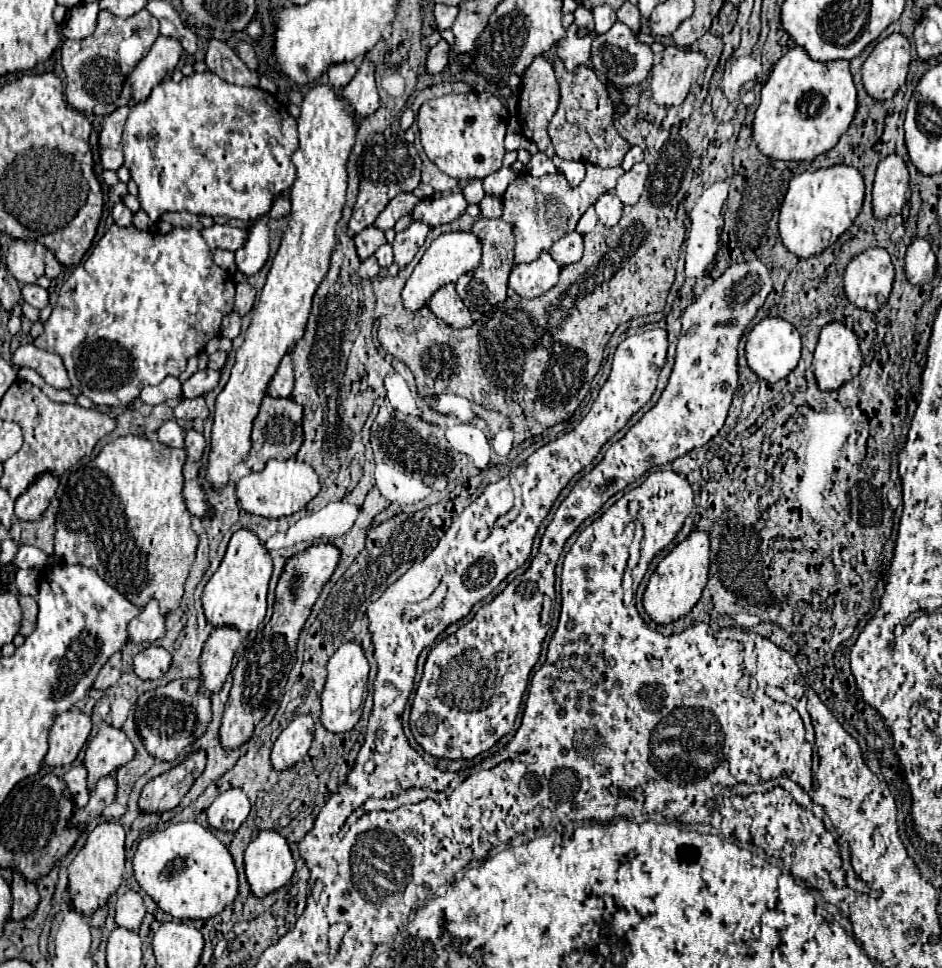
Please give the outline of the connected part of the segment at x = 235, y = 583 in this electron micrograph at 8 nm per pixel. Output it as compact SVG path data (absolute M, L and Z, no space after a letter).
M247 529L233 533L217 573L207 581L201 595L207 621L213 627L235 627L243 635L255 631L265 619L267 585L271 579L271 571L273 571L273 561L265 551L263 543L255 537L255 533Z

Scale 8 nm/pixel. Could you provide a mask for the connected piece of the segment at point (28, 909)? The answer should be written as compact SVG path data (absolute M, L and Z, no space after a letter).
M15 871L13 881L11 881L11 893L13 893L11 919L19 921L35 913L35 907L39 905L39 893L37 893L35 883L23 879L23 875Z

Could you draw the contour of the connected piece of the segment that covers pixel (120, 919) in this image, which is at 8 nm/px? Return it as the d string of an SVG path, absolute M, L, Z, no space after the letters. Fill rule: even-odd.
M127 891L119 895L115 905L115 921L119 927L125 927L129 931L139 931L143 915L145 915L145 905L137 891Z

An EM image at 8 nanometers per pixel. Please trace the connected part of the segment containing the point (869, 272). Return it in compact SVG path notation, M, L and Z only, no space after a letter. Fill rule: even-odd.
M873 247L857 257L845 269L845 293L849 301L865 311L877 311L889 297L893 285L893 263L885 249Z

